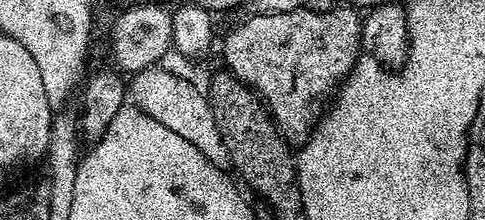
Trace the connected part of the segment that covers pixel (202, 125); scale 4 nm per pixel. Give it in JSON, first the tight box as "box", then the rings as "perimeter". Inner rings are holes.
{"box":[129,65,232,169],"perimeter":[[[163,65],[147,67],[143,71],[136,71],[129,79],[129,99],[134,106],[145,112],[153,121],[161,121],[165,129],[173,129],[180,137],[185,137],[189,145],[201,149],[201,153],[215,167],[224,169],[232,166],[225,141],[214,120],[213,109],[208,103],[208,96],[198,91],[187,79],[166,71]]]}

